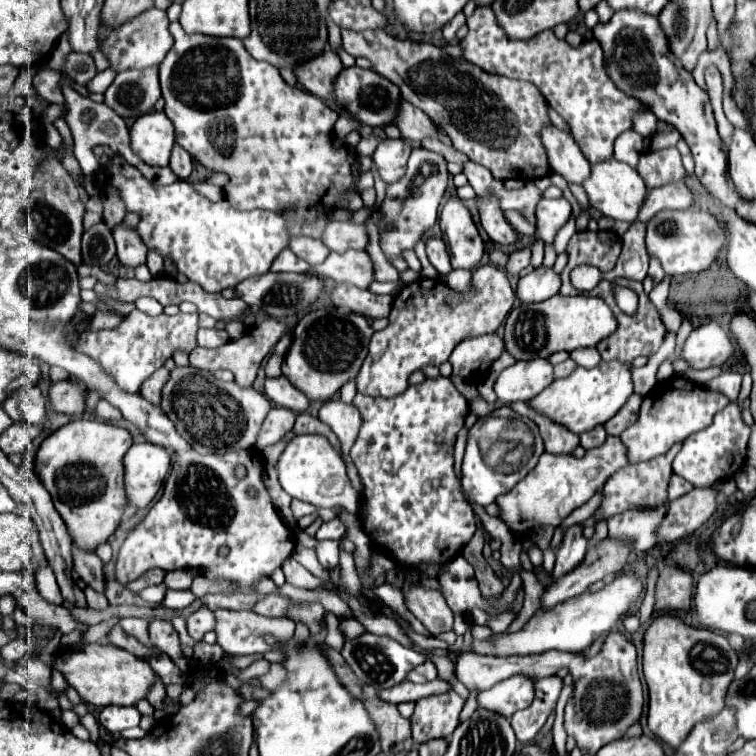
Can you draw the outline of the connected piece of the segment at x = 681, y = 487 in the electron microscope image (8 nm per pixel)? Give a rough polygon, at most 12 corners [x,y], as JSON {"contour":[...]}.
{"contour":[[679,475],[671,477],[669,499],[683,497],[693,485]]}

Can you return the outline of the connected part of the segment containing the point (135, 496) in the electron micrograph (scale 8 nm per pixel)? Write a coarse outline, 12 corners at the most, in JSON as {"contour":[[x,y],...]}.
{"contour":[[135,443],[125,455],[125,487],[149,505],[171,469],[171,453]]}

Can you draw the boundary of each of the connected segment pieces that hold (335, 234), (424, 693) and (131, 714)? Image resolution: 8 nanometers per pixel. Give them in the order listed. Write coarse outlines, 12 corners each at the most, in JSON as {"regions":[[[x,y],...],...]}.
{"regions":[[[325,225],[321,241],[331,251],[365,249],[365,225]],[[443,679],[423,685],[403,683],[379,691],[391,703],[419,701],[445,693],[451,685]],[[103,707],[99,723],[109,733],[137,727],[135,707]]]}

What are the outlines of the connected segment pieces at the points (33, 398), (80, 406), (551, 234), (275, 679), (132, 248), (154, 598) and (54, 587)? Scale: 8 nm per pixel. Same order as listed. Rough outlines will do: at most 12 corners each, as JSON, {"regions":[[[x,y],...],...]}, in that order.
{"regions":[[[39,387],[11,393],[3,403],[13,421],[45,425],[47,405]],[[77,381],[53,383],[49,399],[55,411],[81,415],[85,393]],[[565,197],[541,199],[535,235],[553,244],[557,231],[569,221]],[[271,663],[269,673],[259,677],[263,689],[275,689],[285,679],[279,663]],[[135,229],[113,231],[117,259],[127,269],[147,263],[147,247]],[[165,585],[147,587],[139,593],[151,605],[161,605],[165,597]],[[37,567],[37,591],[59,605],[59,585],[49,567]]]}

